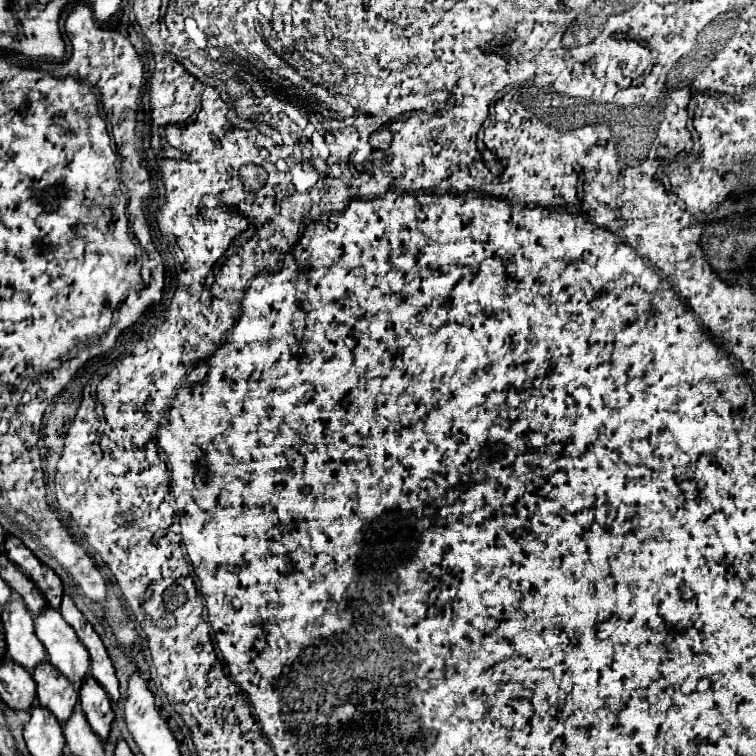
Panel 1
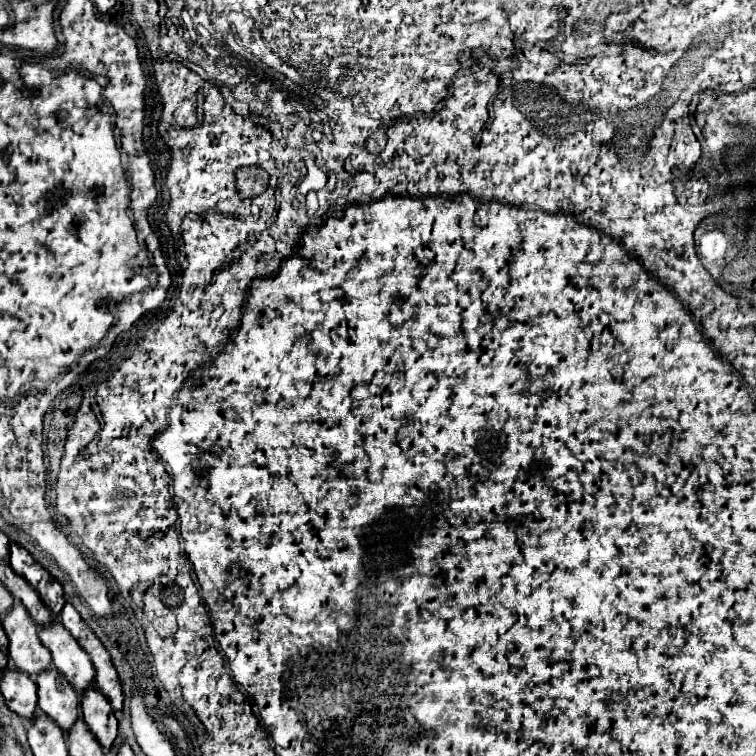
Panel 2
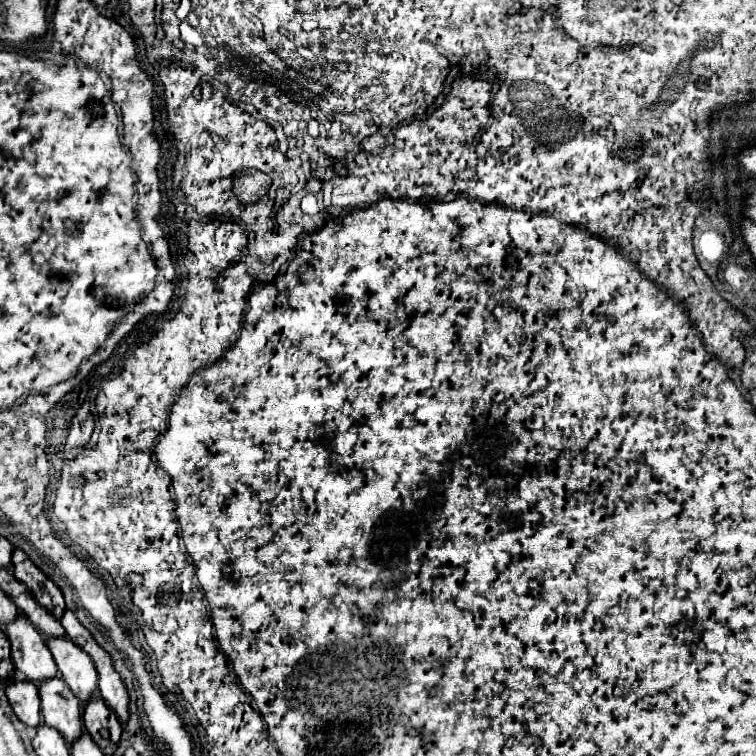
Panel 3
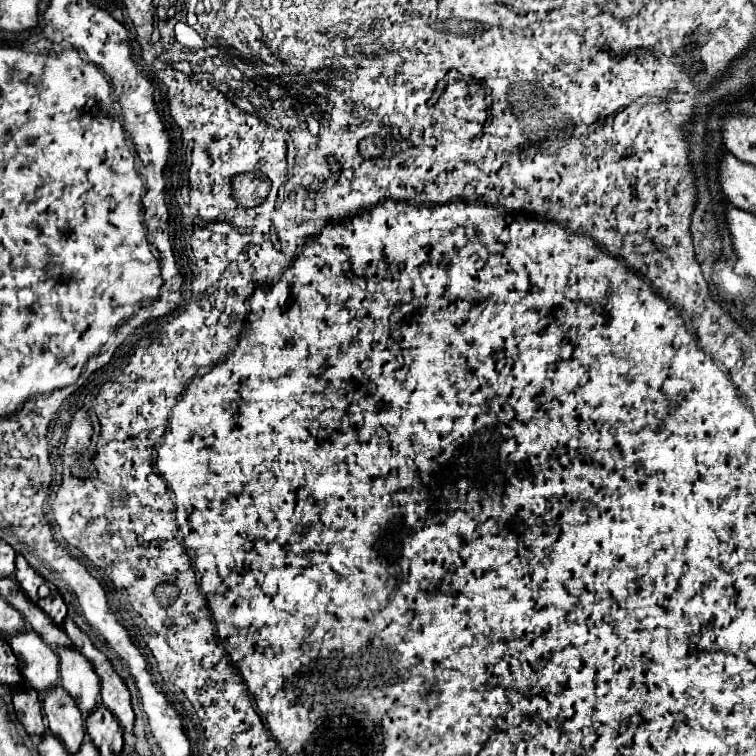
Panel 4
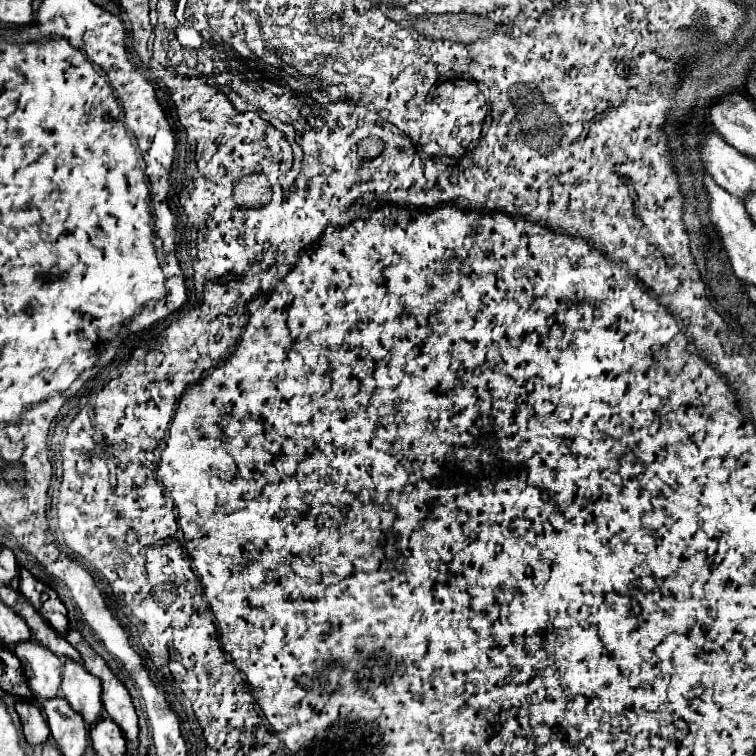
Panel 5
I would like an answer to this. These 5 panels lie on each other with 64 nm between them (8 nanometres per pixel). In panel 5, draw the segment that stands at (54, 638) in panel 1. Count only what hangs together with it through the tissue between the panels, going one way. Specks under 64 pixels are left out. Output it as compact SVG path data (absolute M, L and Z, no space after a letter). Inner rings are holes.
M72 660L64 662L60 690L68 704L76 708L76 712L84 718L88 728L104 718L102 684L96 676L88 674L82 664L76 664Z

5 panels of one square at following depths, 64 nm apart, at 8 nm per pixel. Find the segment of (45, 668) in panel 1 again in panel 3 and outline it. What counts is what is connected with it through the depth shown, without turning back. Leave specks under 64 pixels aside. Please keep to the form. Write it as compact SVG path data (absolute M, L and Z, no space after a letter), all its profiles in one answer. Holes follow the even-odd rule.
M60 678L48 680L40 686L40 700L44 722L54 726L68 744L74 744L84 732L80 700L76 700L76 696Z

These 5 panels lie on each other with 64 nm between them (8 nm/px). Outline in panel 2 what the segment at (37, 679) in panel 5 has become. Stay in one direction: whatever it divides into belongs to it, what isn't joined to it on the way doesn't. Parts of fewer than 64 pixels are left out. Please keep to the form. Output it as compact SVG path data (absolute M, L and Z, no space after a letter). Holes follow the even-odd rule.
M14 604L12 612L2 618L2 626L10 642L8 652L14 660L16 670L26 672L32 678L50 670L52 656L48 648L44 648L44 644L40 642L38 628L22 604Z

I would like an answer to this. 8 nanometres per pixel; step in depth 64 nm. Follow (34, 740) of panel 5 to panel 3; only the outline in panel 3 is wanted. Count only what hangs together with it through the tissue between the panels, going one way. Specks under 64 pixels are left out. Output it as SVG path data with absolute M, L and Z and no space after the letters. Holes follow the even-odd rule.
M14 678L8 680L6 696L18 720L22 720L28 728L40 726L40 696L38 688L32 682L20 682Z

